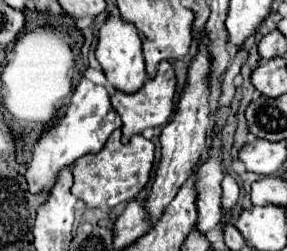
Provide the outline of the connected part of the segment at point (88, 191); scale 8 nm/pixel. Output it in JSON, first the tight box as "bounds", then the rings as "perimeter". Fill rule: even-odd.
{"bounds":[71,130,155,210],"perimeter":[[[115,130],[101,152],[89,154],[85,158],[79,158],[73,164],[73,178],[75,184],[71,188],[71,194],[79,200],[83,200],[91,208],[109,210],[115,208],[121,202],[133,200],[149,182],[149,172],[153,168],[155,160],[155,146],[151,140],[143,138],[141,134],[133,136],[131,142],[125,146],[119,140],[119,130]]]}

